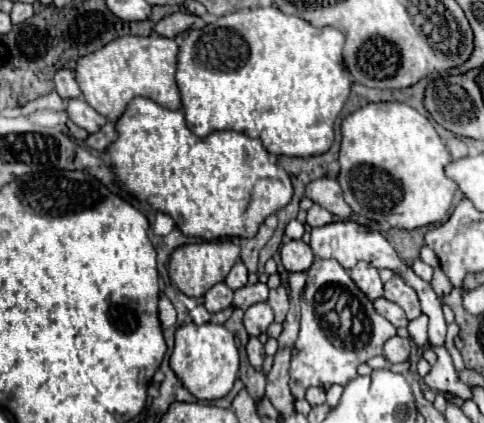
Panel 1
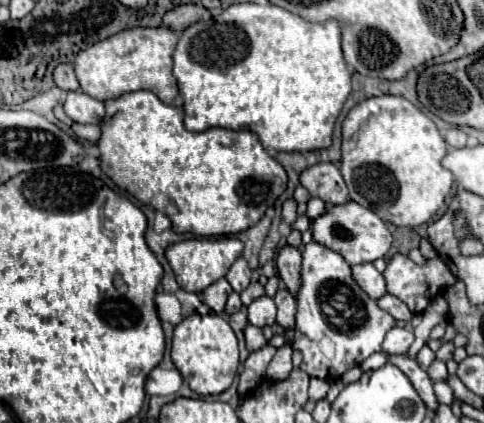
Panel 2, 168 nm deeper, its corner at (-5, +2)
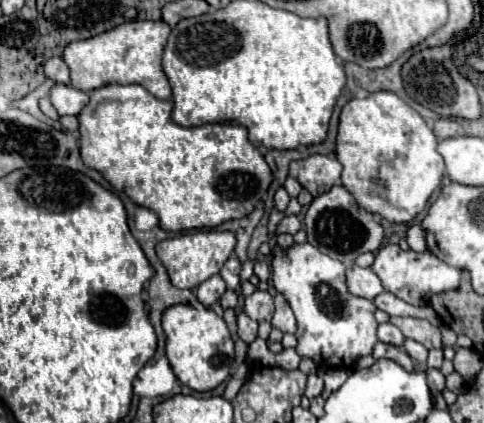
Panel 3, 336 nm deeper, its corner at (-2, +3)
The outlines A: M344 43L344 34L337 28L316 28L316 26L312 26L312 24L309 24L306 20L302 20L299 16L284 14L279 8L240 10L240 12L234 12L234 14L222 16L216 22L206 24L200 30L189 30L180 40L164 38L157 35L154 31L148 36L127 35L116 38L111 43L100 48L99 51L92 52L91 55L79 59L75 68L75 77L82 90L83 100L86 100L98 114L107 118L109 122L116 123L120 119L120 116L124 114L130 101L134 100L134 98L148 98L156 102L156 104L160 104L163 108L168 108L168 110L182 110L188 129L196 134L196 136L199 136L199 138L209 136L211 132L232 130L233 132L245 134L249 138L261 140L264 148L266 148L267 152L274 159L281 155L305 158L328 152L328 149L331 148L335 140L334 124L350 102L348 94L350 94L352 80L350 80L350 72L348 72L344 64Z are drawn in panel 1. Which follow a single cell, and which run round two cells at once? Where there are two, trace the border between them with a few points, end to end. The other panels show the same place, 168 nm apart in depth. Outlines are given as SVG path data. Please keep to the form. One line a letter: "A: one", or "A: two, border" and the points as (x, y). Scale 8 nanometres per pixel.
A: two, border (178, 40), (174, 77), (182, 109)

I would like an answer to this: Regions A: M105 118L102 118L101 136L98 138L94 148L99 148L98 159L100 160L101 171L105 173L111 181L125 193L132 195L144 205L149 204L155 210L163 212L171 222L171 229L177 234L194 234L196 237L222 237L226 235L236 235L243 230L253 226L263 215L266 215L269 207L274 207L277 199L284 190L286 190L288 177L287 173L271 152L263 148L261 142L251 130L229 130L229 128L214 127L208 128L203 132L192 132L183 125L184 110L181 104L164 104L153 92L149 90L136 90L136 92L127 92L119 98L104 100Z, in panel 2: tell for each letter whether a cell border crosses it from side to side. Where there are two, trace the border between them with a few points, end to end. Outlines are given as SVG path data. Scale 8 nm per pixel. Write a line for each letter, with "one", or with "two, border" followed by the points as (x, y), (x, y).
A: one

